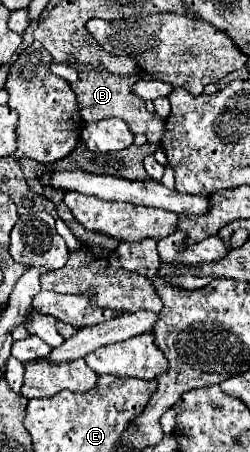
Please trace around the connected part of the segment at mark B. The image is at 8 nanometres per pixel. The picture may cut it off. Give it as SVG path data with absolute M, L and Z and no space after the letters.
M80 66L78 82L72 82L70 88L78 98L78 108L80 108L84 122L98 122L98 120L116 116L128 124L132 134L146 134L150 144L158 144L164 134L164 120L156 114L150 114L146 110L144 100L132 92L132 84L136 84L138 80L140 80L140 72L134 72L130 76L114 76L102 66L98 66L98 68Z

